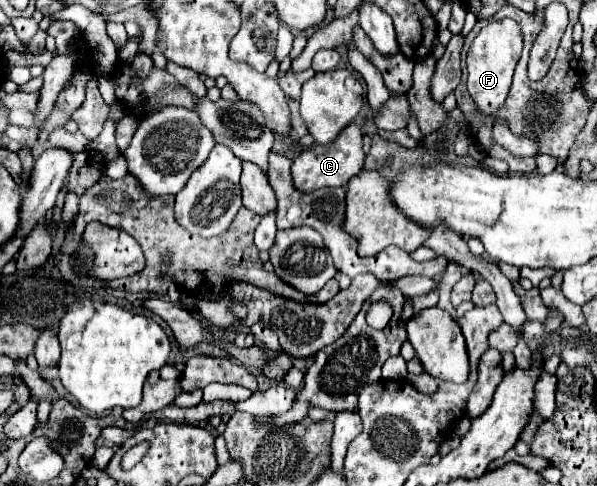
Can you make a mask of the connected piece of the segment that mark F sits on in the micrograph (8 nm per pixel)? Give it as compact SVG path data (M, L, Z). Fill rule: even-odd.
M500 19L488 23L478 37L472 41L467 53L467 89L470 97L476 103L476 109L482 115L496 115L496 111L504 105L506 95L510 91L512 83L512 73L518 63L518 57L521 56L523 49L522 31L520 25L512 19ZM492 109L492 111L486 111Z

